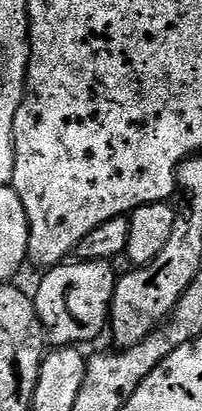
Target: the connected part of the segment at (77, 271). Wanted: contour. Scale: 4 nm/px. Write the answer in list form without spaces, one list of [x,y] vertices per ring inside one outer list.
[[[69,260],[67,263],[53,265],[40,281],[40,286],[34,292],[38,319],[44,328],[47,344],[52,347],[84,347],[87,341],[92,341],[100,332],[105,332],[108,325],[108,312],[112,306],[112,296],[116,290],[118,278],[111,271],[106,261]]]

